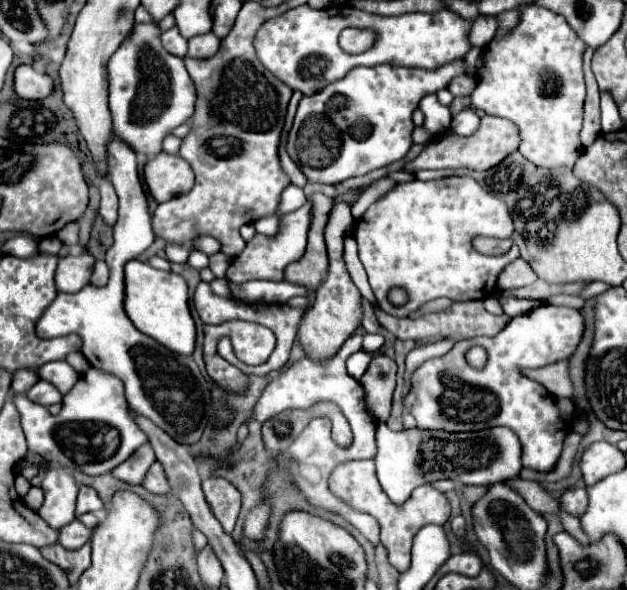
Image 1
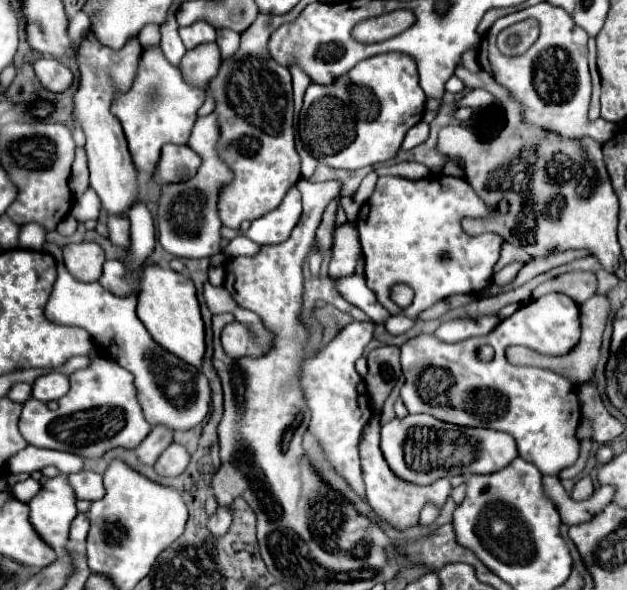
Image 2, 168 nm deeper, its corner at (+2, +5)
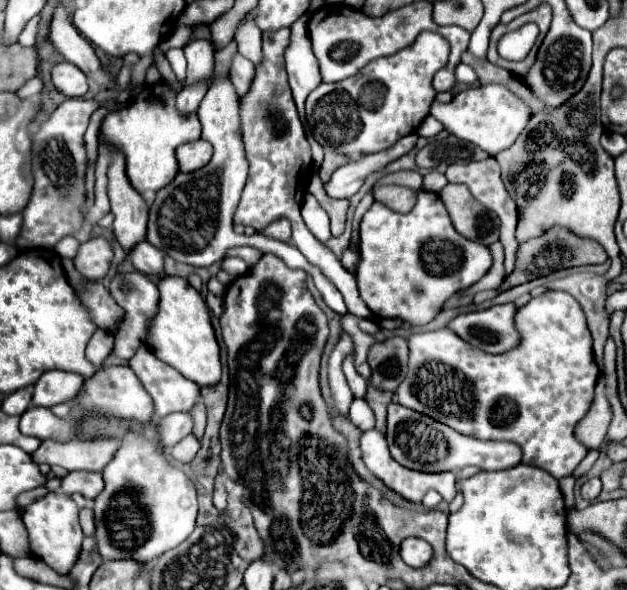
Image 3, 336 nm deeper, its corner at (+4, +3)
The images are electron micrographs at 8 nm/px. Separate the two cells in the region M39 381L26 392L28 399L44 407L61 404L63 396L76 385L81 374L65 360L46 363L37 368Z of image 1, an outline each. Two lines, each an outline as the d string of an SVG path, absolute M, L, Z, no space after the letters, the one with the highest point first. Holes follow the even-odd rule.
M65 360L46 363L37 368L39 380L48 381L56 386L64 396L76 385L81 374L77 373Z
M39 380L26 392L28 399L44 407L61 404L63 395L48 381Z

